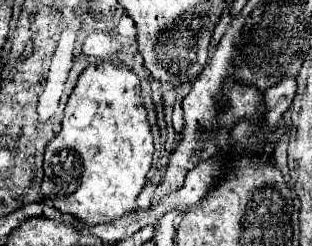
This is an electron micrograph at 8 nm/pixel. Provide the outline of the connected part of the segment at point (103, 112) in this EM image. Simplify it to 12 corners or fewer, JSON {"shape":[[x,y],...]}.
{"shape":[[90,64],[46,146],[46,204],[136,208],[152,132],[138,76]]}

